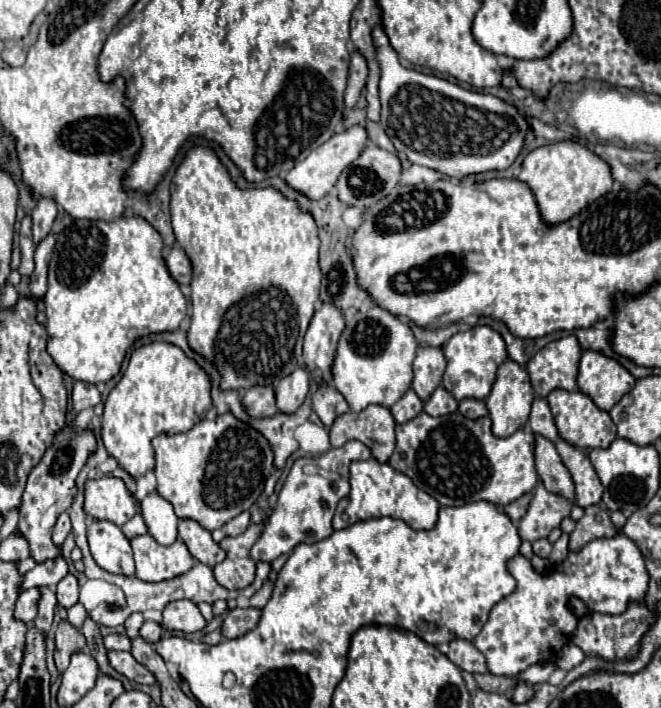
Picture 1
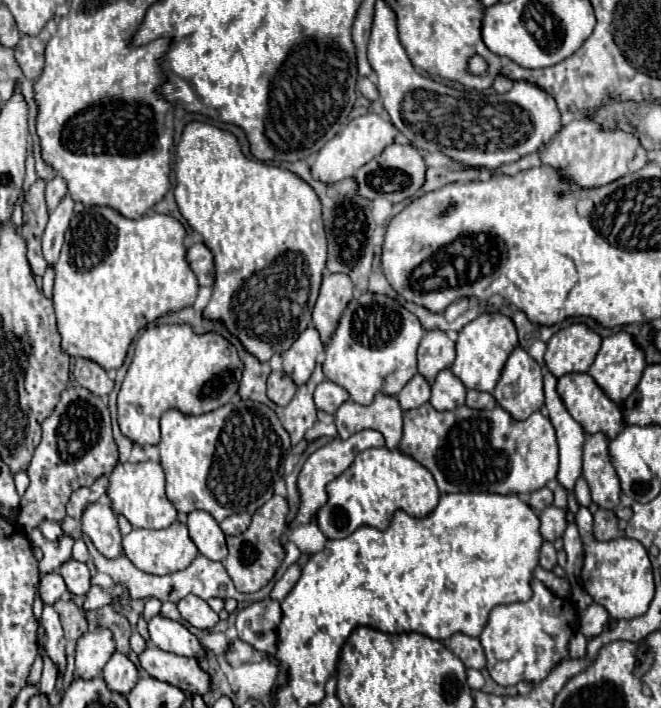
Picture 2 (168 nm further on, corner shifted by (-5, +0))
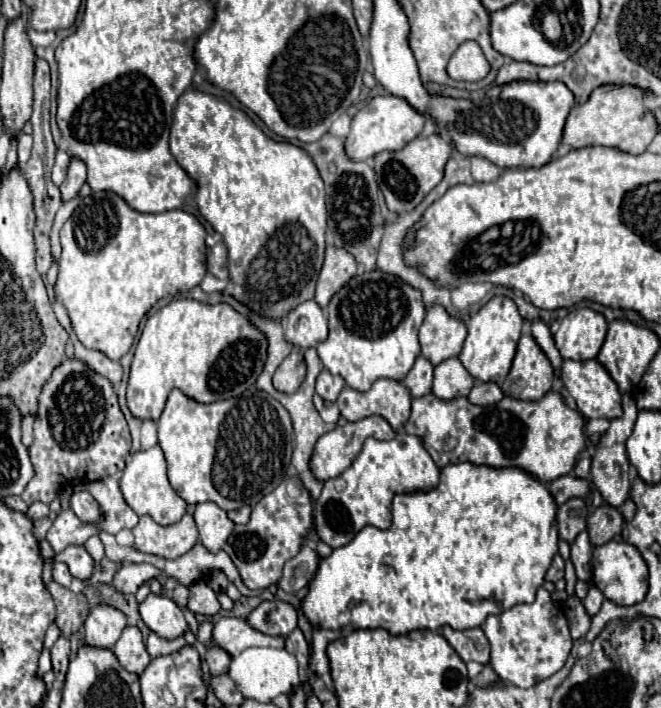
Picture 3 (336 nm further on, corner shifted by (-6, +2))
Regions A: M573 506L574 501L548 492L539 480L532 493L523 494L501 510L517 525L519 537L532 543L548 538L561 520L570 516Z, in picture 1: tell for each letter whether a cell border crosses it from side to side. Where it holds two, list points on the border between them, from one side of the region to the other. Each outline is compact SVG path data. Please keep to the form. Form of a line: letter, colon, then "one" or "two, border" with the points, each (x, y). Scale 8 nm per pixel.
A: two, border (532, 493), (530, 502), (517, 525)

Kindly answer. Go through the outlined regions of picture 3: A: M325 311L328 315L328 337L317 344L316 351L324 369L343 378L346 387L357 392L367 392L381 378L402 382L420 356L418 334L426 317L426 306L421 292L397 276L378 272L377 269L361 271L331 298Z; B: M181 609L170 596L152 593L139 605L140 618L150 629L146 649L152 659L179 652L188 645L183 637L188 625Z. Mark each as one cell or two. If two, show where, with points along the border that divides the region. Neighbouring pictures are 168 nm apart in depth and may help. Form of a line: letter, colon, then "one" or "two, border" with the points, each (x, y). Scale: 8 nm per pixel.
A: one
B: two, border (150, 631), (167, 639), (182, 637)

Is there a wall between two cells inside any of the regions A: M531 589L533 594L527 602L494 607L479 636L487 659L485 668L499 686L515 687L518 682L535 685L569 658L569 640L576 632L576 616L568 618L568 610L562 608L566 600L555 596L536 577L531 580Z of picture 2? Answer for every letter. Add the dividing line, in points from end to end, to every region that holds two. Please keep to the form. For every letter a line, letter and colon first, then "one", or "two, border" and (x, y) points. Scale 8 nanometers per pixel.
A: one

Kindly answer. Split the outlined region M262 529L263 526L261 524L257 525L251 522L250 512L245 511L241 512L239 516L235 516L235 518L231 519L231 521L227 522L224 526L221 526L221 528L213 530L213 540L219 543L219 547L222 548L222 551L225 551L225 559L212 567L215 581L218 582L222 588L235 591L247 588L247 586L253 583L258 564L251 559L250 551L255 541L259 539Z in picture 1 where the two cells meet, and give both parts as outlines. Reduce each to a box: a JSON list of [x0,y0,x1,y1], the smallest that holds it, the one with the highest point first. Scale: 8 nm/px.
[[212,512,252,543],[212,523,263,591]]

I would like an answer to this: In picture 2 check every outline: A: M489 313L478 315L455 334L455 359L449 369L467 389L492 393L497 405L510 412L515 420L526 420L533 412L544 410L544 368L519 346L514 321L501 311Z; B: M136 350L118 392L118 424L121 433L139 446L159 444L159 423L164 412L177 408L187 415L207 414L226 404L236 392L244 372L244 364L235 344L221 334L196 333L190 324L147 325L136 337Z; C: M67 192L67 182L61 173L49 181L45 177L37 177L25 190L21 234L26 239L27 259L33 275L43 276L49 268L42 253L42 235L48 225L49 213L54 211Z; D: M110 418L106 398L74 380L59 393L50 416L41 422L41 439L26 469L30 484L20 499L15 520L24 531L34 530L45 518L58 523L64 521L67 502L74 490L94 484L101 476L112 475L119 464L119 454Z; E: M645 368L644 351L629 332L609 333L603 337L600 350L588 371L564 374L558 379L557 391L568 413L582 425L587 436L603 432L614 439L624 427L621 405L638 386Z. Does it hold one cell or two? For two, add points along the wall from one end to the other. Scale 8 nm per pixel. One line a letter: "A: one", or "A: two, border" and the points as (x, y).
A: two, border (518, 345), (509, 353), (492, 392)
B: one
C: two, border (47, 181), (44, 186), (44, 199), (49, 212)
D: one
E: two, border (587, 372), (597, 385), (620, 405)

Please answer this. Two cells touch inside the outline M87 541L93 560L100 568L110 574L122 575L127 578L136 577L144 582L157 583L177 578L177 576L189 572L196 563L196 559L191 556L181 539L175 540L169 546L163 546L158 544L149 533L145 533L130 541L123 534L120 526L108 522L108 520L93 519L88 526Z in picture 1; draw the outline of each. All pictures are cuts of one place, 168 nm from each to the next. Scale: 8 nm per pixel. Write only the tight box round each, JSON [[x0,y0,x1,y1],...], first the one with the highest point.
[[87,520,136,578],[130,533,196,583]]

